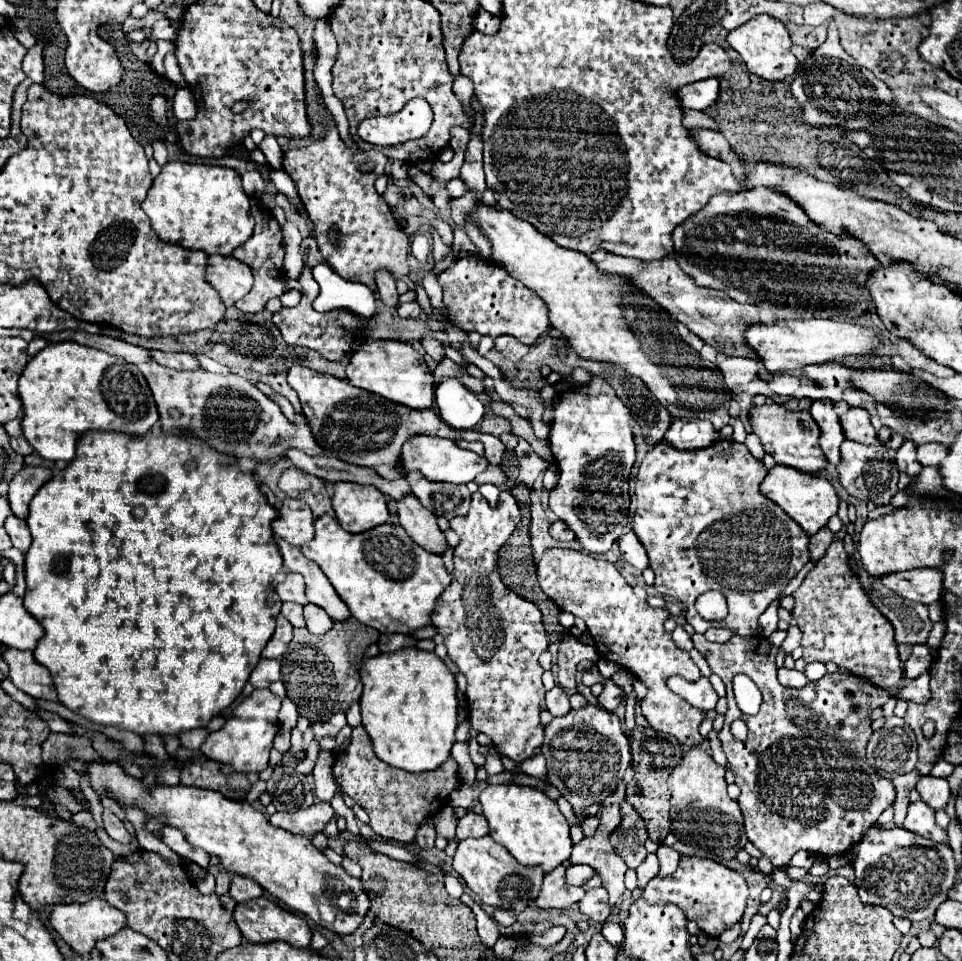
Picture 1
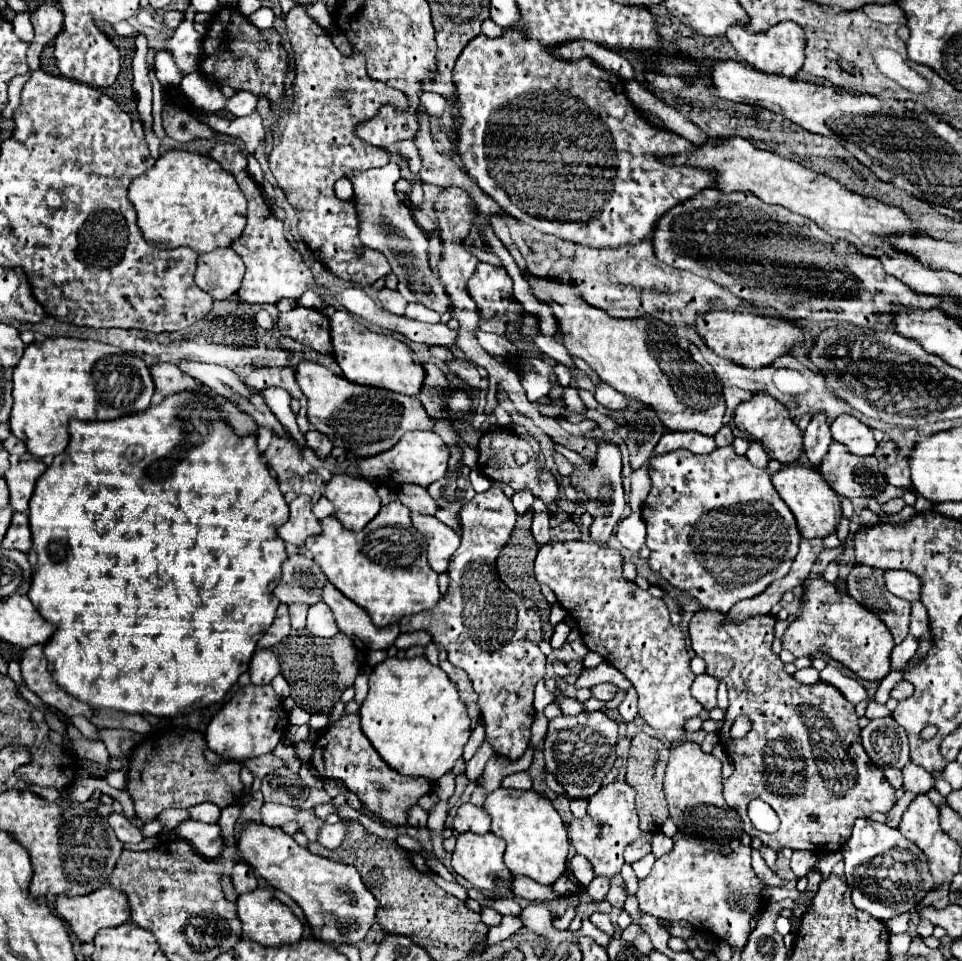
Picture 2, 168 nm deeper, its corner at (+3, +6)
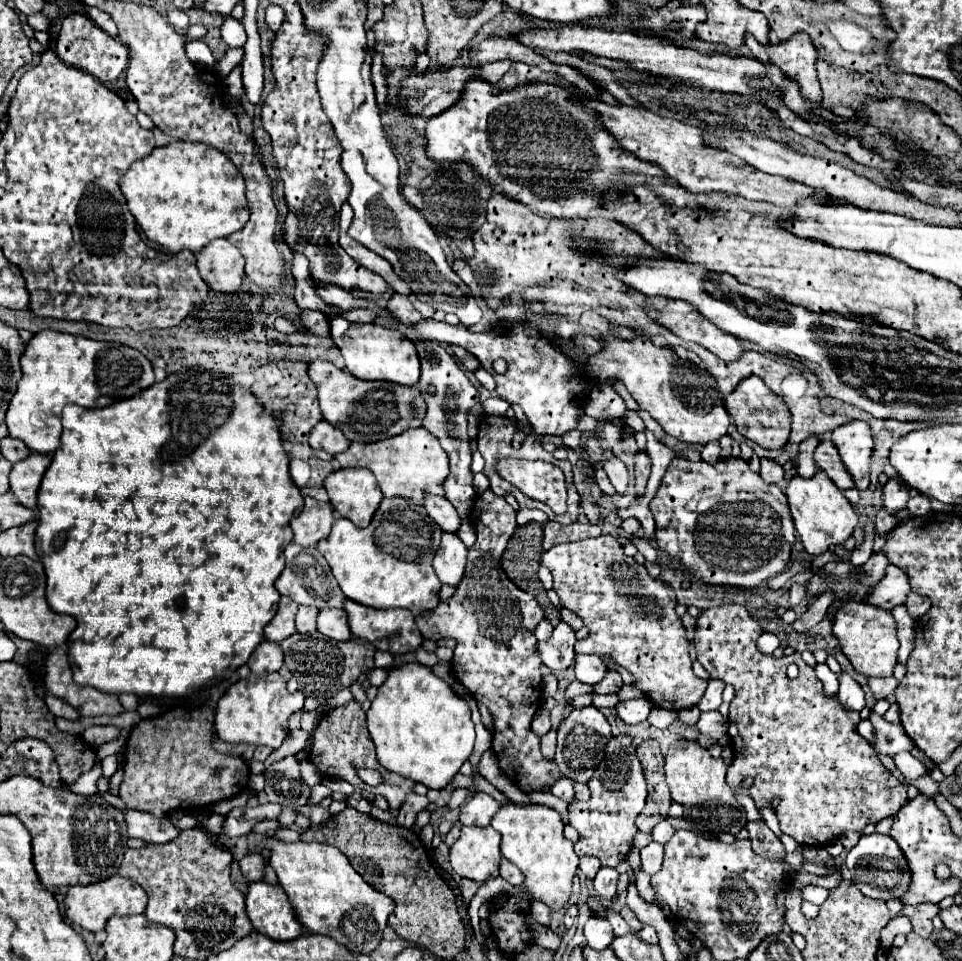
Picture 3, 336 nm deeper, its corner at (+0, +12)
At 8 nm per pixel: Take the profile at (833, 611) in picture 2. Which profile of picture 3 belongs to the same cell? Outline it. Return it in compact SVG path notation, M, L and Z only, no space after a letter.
M847 601L843 603L833 621L833 635L837 637L841 651L851 661L857 673L865 677L889 677L897 663L897 625L889 611L869 605L867 601Z

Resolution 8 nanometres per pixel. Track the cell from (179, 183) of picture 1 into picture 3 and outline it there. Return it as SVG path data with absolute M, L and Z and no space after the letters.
M173 141L165 147L157 147L147 159L133 163L127 175L123 175L121 191L127 199L127 207L137 221L137 231L145 243L159 247L161 251L177 253L189 249L199 253L209 241L219 237L229 237L239 231L249 219L249 207L245 199L245 181L231 159L207 145Z

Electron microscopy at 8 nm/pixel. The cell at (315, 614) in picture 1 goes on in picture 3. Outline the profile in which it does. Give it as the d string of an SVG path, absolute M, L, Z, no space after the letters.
M321 609L317 615L317 631L331 637L331 639L349 639L351 631L345 619L345 611L343 609Z

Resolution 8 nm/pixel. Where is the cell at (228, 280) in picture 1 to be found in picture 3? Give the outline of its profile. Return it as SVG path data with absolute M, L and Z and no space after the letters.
M215 239L197 253L197 269L213 291L239 291L243 267L243 255L227 239Z

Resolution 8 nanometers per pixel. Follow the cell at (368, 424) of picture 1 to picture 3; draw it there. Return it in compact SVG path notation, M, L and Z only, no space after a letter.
M319 359L309 363L309 377L311 377L311 381L315 383L315 387L319 391L319 405L321 405L323 419L329 421L331 425L339 427L349 441L389 439L389 437L395 437L395 435L403 433L409 427L419 427L423 417L425 417L425 401L423 401L423 397L421 397L417 387L405 387L405 385L387 383L387 381L355 379L349 371L337 369L333 363L319 361Z

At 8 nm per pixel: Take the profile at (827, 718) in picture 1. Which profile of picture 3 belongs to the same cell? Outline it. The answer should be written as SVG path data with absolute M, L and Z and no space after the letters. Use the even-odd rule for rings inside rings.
M717 605L701 611L697 617L697 661L711 677L735 687L735 697L729 709L733 765L727 769L727 785L737 791L741 789L741 783L751 777L753 785L747 787L747 791L759 809L771 809L773 799L779 799L779 805L773 811L779 819L781 831L793 837L801 847L825 847L847 831L863 831L867 823L877 823L883 817L895 815L907 799L907 787L901 783L887 787L891 773L879 761L875 747L857 733L857 725L861 721L859 711L845 709L837 695L825 695L813 667L805 665L799 653L781 659L761 653L757 649L761 633L763 629L749 615L745 605ZM789 663L799 665L797 679L787 677Z

